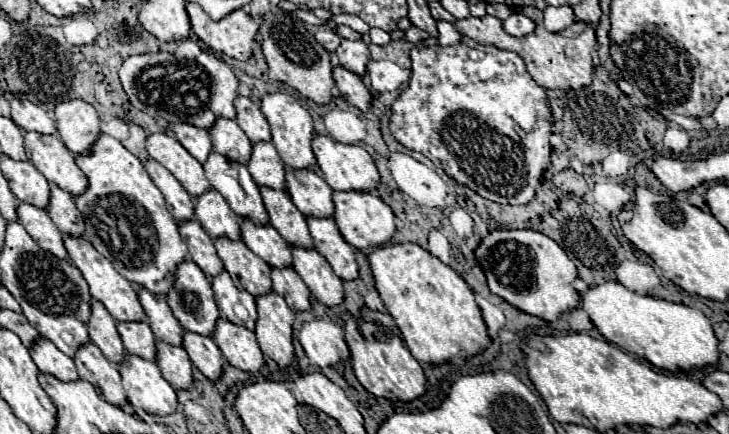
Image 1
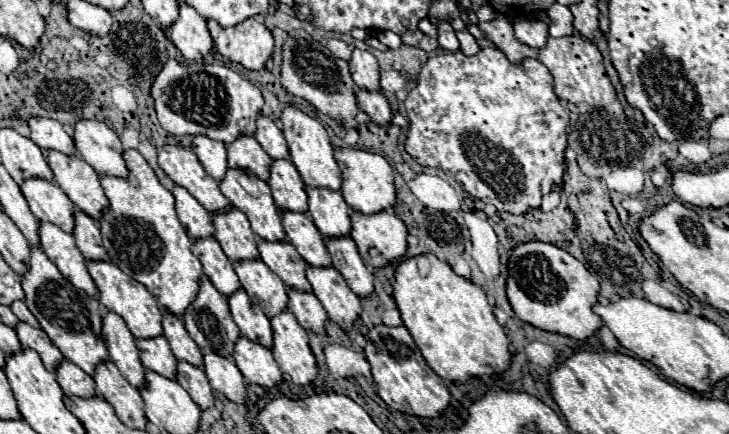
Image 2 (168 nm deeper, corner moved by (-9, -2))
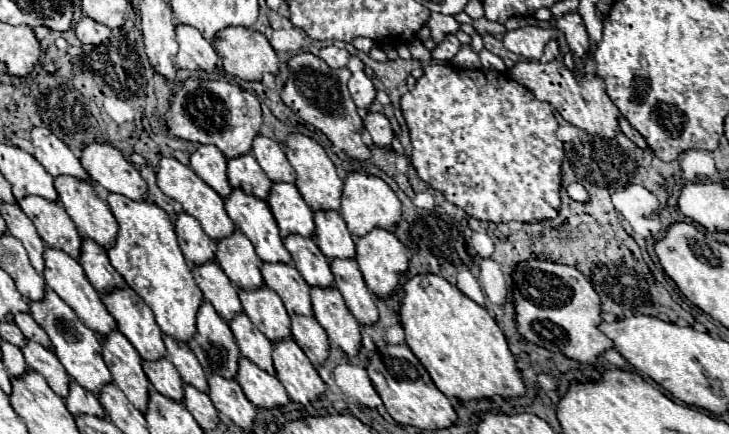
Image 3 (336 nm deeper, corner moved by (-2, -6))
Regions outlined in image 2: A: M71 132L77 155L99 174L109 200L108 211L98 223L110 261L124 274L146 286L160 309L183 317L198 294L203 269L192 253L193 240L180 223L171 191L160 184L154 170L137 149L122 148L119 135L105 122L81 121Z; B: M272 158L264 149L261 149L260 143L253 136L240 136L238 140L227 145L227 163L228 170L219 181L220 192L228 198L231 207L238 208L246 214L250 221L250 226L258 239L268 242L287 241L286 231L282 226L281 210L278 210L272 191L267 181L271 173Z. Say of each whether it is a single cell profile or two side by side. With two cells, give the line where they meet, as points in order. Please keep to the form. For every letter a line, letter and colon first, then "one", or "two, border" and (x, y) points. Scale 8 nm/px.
A: two, border (125, 150), (122, 157), (128, 170), (127, 175), (100, 177)
B: two, border (228, 167), (241, 169), (245, 173), (252, 174), (266, 181)

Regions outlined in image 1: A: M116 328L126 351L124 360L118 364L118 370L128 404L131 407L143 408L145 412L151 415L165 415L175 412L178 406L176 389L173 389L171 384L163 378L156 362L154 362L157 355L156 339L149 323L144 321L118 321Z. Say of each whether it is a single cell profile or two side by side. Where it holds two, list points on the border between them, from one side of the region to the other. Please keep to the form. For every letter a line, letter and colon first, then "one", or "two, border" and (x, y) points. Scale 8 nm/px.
A: two, border (126, 354), (133, 353), (153, 361)

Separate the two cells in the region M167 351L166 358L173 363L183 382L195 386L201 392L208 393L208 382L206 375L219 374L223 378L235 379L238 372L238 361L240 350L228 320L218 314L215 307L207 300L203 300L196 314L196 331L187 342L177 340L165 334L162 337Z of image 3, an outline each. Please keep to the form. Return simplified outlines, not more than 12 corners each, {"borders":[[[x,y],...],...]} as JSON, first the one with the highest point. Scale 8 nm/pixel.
{"borders":[[[207,300],[186,344],[206,375],[235,379],[240,350]],[[165,334],[166,358],[183,382],[208,393],[206,373],[186,342]]]}

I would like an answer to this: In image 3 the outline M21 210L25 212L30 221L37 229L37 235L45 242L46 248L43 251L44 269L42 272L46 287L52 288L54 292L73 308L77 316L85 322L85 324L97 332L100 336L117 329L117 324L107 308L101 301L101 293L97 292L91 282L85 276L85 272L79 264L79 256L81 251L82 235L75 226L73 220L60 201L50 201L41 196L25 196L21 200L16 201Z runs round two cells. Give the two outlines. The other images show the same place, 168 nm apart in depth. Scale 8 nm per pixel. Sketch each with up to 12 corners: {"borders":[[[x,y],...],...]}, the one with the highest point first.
{"borders":[[[16,201],[46,246],[79,259],[82,235],[60,201]],[[46,246],[42,275],[100,336],[117,329],[78,259]]]}

